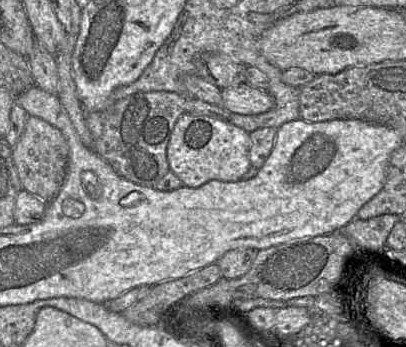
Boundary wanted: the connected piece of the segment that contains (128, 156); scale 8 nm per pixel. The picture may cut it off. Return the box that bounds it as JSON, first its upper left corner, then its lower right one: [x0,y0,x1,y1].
[86,91,187,188]

